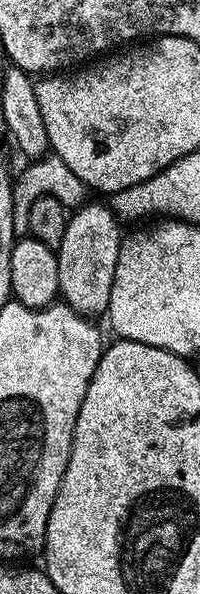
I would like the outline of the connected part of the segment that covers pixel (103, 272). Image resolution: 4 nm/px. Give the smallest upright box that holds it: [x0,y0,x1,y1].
[57,203,121,318]

